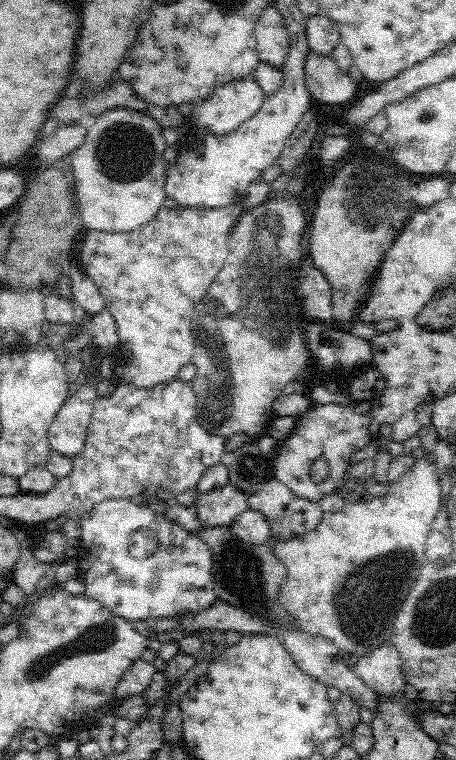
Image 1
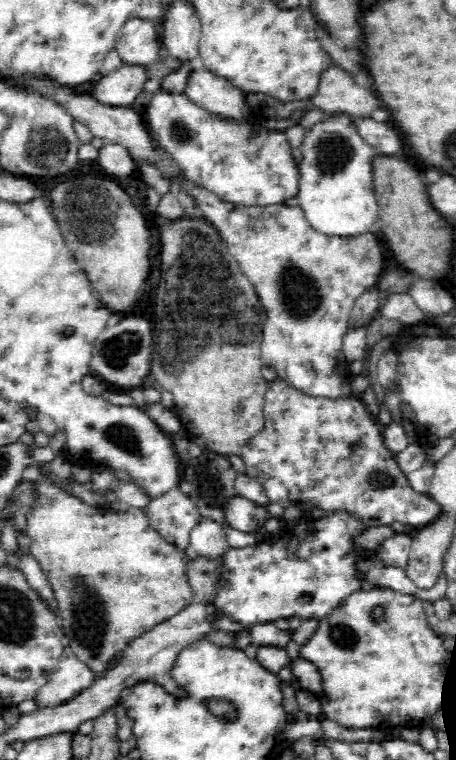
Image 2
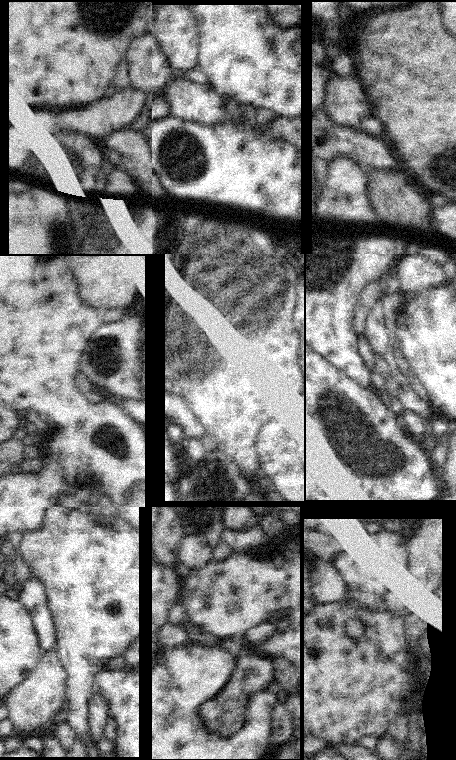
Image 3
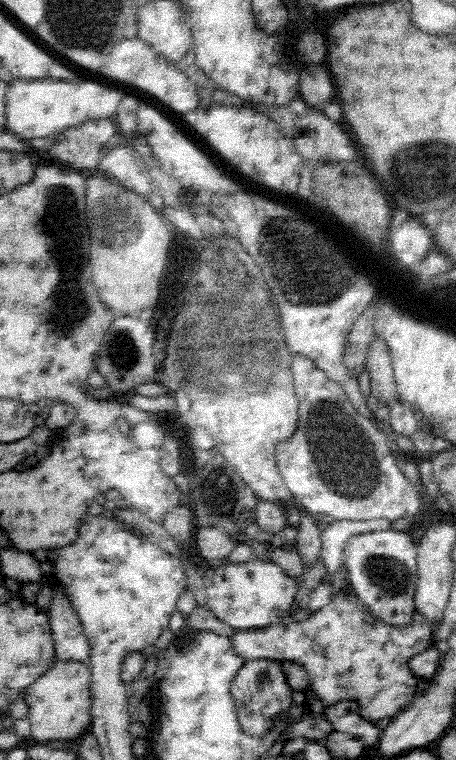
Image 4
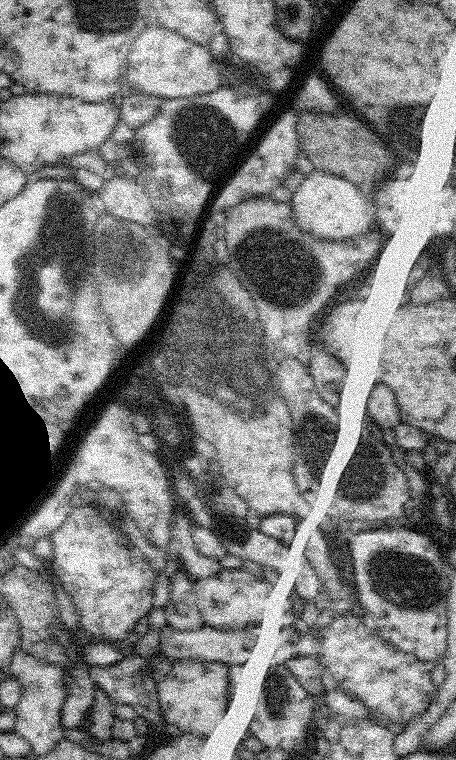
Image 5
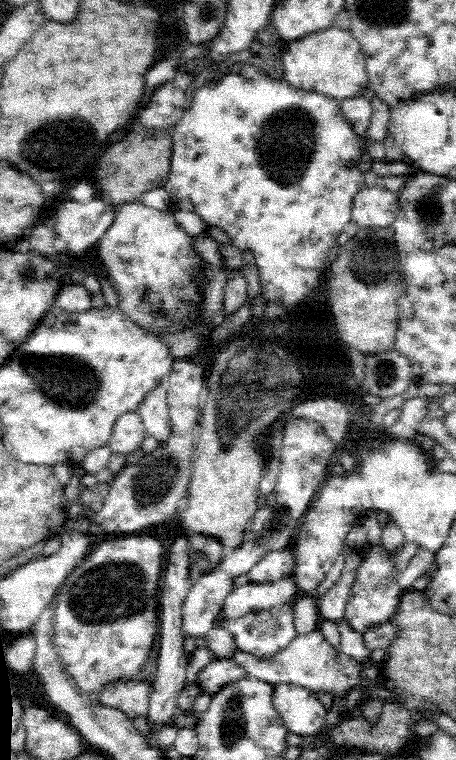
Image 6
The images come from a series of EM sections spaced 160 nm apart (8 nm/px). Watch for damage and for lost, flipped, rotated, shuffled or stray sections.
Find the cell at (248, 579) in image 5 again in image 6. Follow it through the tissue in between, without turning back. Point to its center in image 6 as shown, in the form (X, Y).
(263, 633)

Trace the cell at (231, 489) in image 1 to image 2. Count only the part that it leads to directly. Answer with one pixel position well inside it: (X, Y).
(241, 515)

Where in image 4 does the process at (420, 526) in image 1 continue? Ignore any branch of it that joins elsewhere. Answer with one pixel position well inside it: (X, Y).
(124, 587)

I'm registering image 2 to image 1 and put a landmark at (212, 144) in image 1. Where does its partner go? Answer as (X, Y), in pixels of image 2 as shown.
(243, 144)

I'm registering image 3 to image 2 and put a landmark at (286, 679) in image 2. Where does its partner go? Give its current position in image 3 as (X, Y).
(275, 678)

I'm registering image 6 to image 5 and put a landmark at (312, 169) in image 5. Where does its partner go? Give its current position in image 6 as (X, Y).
(151, 192)

